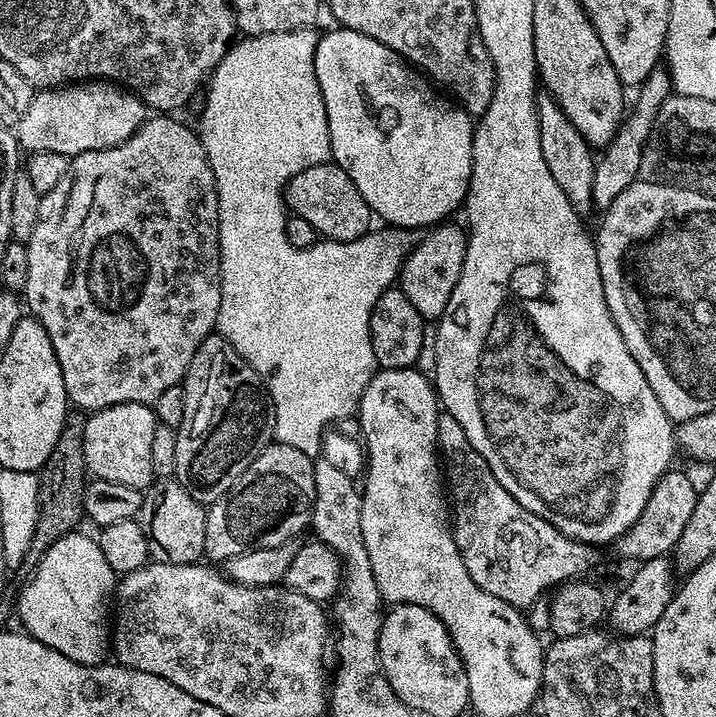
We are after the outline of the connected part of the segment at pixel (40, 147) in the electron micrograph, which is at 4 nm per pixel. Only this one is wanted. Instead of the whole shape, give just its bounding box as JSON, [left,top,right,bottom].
[14,82,146,158]

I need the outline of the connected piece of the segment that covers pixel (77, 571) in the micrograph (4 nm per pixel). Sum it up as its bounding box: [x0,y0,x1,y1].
[14,532,118,664]

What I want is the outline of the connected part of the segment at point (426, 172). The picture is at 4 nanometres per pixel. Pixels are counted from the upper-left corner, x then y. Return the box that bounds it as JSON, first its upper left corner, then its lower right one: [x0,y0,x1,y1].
[314,26,474,228]

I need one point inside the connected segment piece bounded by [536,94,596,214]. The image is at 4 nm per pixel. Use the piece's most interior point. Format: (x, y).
(569, 158)

